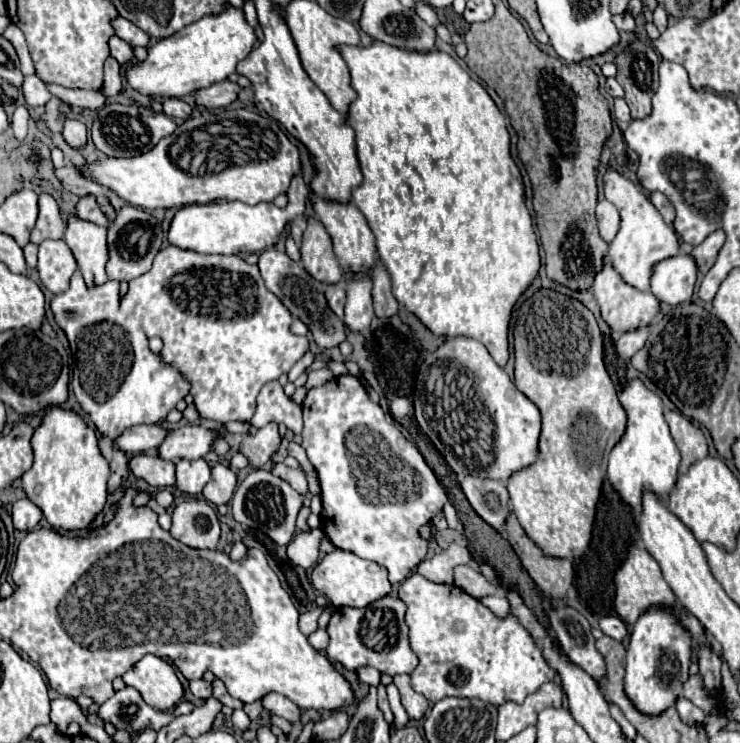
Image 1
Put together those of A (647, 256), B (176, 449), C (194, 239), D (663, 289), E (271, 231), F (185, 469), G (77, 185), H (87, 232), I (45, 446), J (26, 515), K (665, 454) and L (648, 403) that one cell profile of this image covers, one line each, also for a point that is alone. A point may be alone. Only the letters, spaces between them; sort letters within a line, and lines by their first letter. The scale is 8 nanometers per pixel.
A
B
C E
D
F
G
H
I
J
K L

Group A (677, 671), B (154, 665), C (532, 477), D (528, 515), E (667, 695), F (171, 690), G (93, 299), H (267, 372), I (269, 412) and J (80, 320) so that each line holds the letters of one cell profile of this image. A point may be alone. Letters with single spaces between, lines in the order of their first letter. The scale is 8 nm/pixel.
A E
B F
C D
G J
H
I

